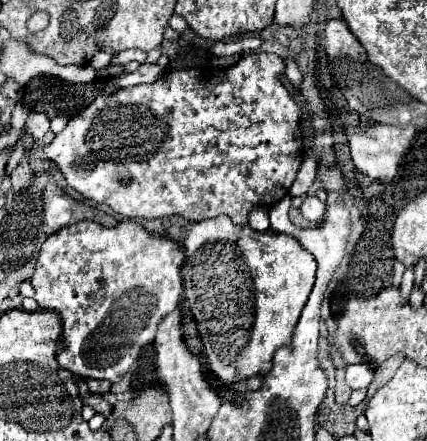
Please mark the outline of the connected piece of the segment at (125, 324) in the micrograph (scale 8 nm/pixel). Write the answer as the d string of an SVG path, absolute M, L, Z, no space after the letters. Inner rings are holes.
M79 221L47 237L31 285L35 287L35 301L39 307L53 309L61 317L63 349L57 353L57 363L79 377L117 383L137 361L141 349L153 341L159 321L179 307L183 299L183 259L185 253L177 241L151 235L143 223L137 221L121 221L111 229L95 221Z

